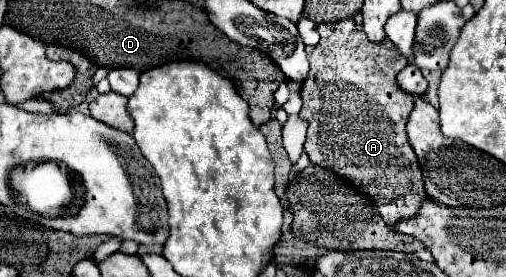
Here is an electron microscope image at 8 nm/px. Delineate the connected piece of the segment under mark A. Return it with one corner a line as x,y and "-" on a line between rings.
352,18
338,22
318,24
320,42
308,46
306,54
310,60
310,72
302,82
302,110
300,116
308,120
308,136
304,142
304,152
312,164
330,168
350,180
362,194
370,196
378,206
378,212
390,228
400,218
414,216
422,198
426,198
422,172
418,160
406,138
406,120
414,106
414,96
406,94
396,84
396,74
406,68
408,60
398,52
396,44
384,38
382,42
370,42
364,30
356,28

